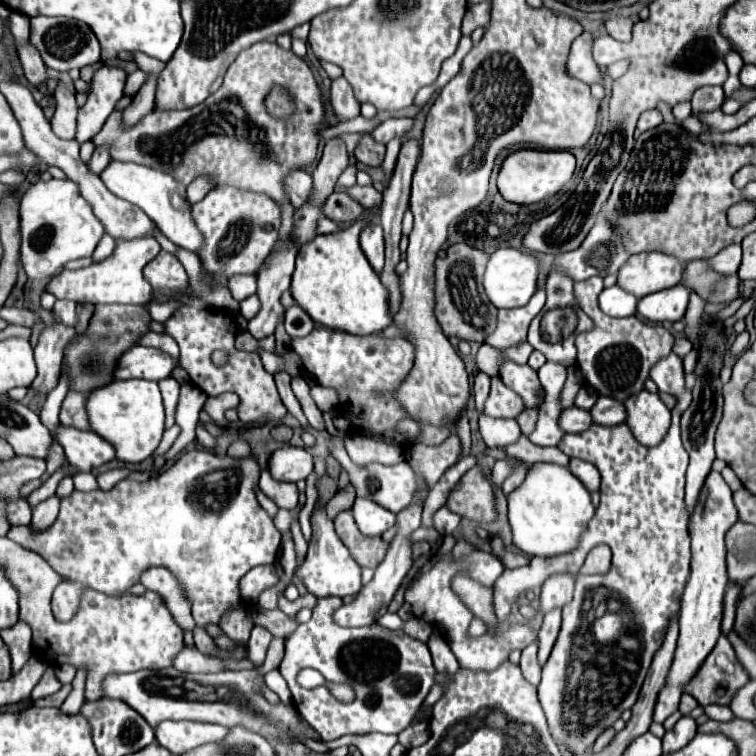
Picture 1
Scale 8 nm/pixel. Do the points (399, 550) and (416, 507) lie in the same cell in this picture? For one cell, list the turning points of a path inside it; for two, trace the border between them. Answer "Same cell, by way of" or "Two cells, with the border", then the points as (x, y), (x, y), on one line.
Same cell, by way of (404, 527)

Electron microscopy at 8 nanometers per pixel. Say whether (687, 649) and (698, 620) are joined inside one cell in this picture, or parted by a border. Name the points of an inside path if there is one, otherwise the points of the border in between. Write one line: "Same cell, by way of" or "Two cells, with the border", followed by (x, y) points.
Same cell, by way of (695, 635)

